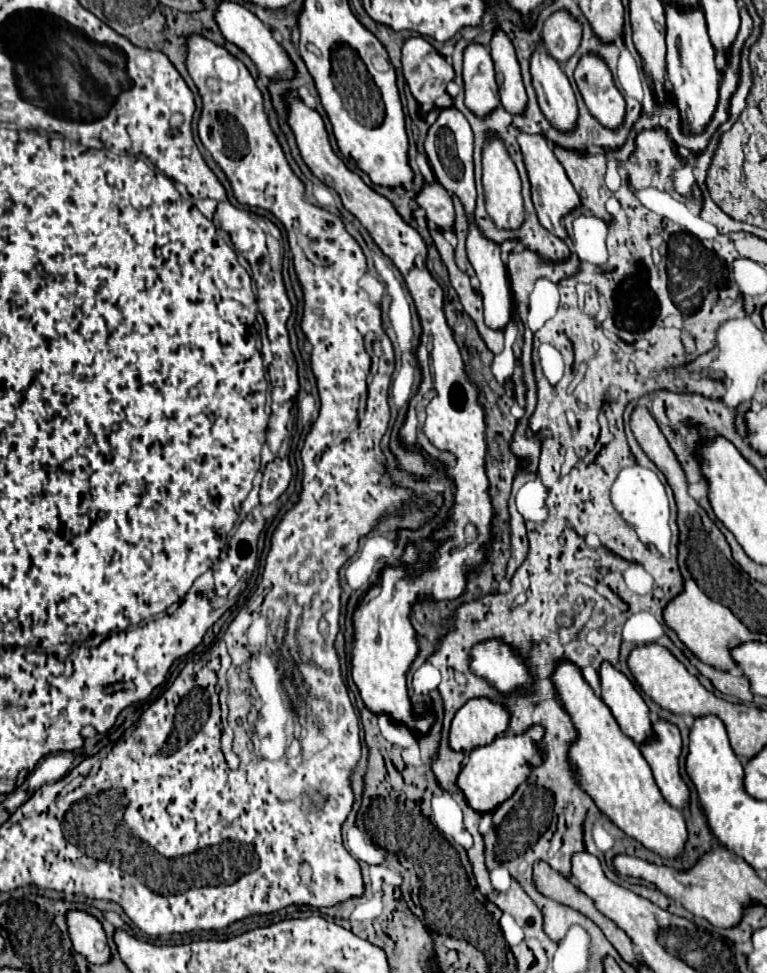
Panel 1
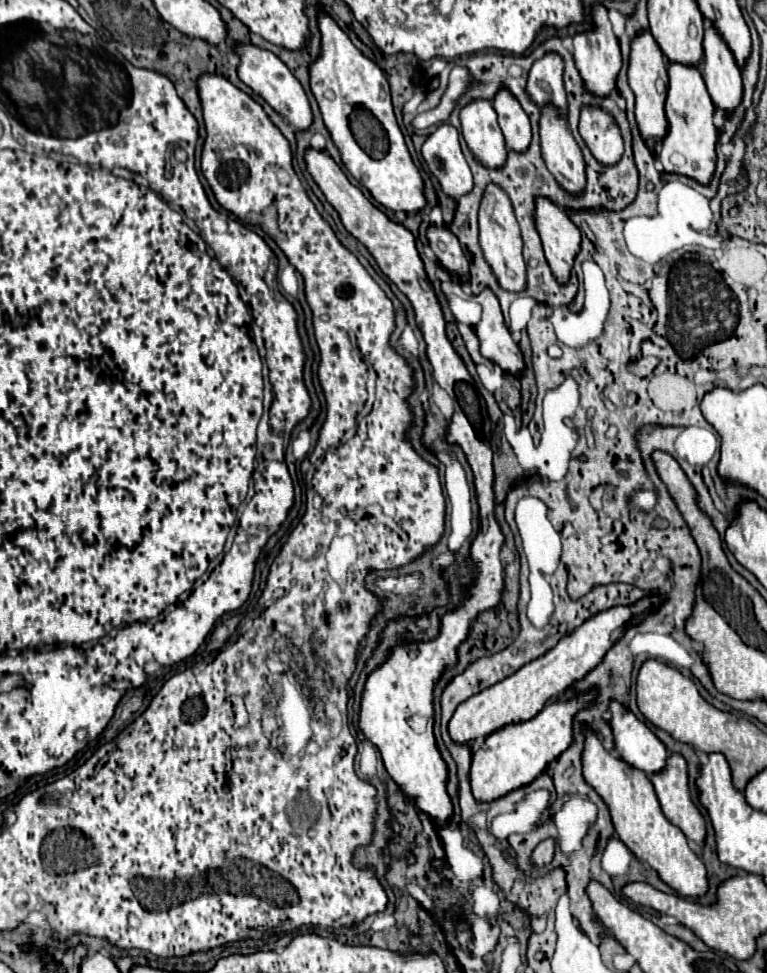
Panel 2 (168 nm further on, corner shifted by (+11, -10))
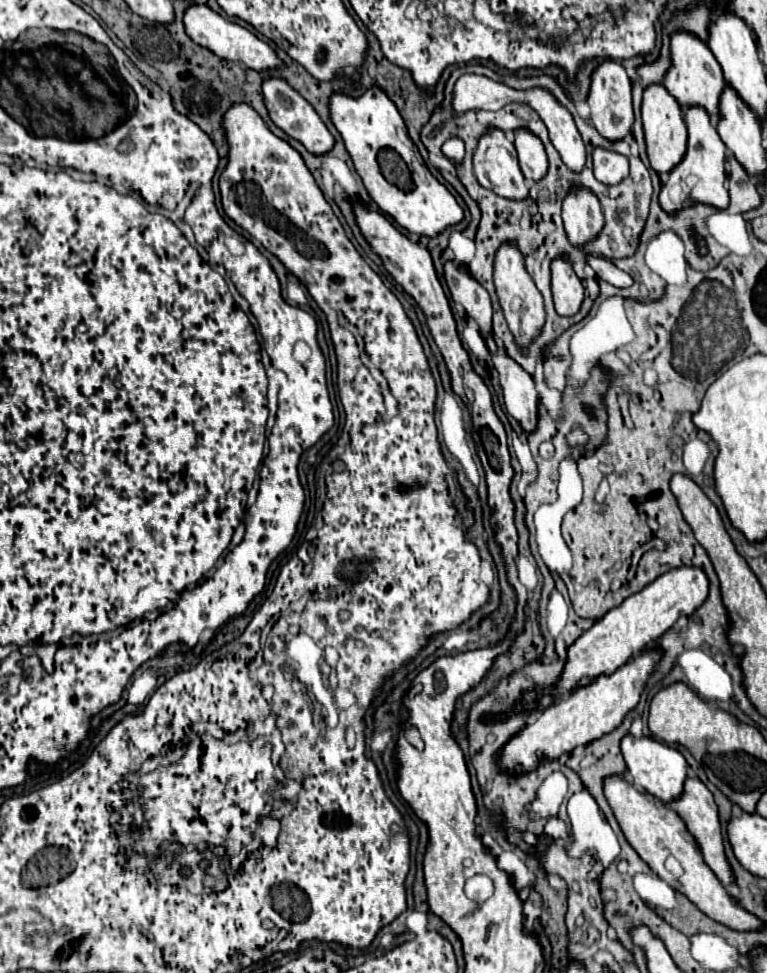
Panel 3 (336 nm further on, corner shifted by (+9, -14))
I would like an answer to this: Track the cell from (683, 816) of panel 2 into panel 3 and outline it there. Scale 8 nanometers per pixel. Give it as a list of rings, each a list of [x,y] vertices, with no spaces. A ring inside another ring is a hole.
[[[688,778],[686,786],[684,786],[684,794],[682,798],[678,798],[676,802],[670,804],[678,816],[686,822],[690,834],[696,838],[702,856],[706,860],[706,864],[710,866],[710,870],[720,878],[720,882],[724,886],[734,886],[736,884],[736,876],[732,866],[726,862],[726,852],[724,852],[724,838],[722,838],[722,826],[720,826],[720,814],[718,814],[718,806],[714,802],[714,796],[710,794],[710,790],[696,778]]]

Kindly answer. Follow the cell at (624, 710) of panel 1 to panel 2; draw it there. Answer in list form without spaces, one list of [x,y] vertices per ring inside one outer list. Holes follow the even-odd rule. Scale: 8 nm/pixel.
[[[610,700],[610,708],[610,726],[614,730],[614,750],[618,756],[646,774],[662,770],[668,756],[666,746],[630,712],[630,708],[624,708],[616,700]]]

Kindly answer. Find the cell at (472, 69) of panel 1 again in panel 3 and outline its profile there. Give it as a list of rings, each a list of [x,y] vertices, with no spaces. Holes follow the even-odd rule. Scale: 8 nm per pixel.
[[[490,130],[478,142],[474,154],[474,174],[478,182],[508,200],[528,198],[528,184],[522,178],[514,142],[498,130]]]

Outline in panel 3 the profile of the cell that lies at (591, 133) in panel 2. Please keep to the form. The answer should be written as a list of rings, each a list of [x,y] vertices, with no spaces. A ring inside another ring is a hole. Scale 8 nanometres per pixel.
[[[596,148],[594,154],[594,176],[598,182],[606,186],[620,184],[628,174],[628,158],[622,154],[614,154],[604,148]]]

